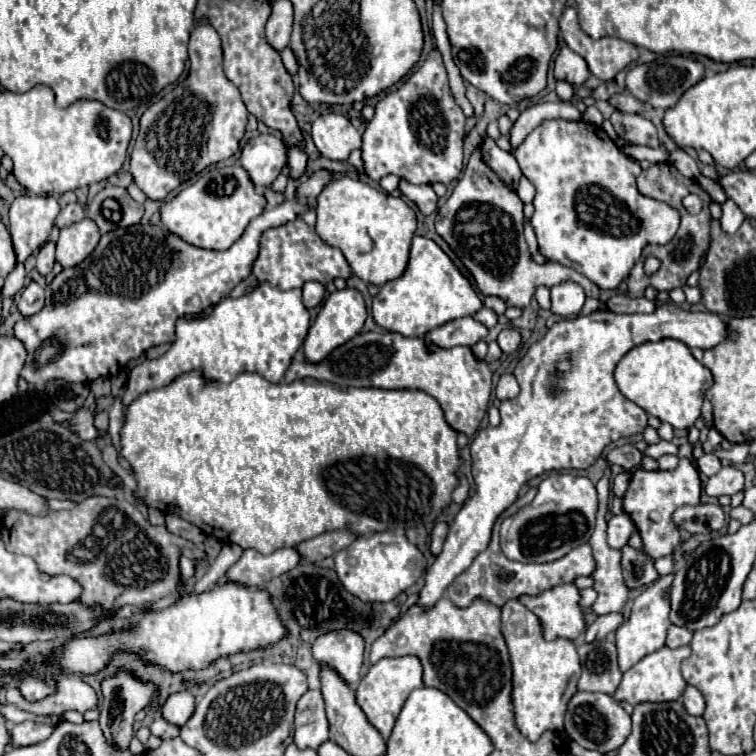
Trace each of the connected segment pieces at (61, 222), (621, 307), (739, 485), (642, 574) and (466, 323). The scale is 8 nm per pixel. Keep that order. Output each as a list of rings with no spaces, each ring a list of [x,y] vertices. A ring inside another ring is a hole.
[[[73,202],[73,204],[65,206],[65,208],[59,212],[59,216],[57,216],[57,220],[55,220],[55,226],[61,230],[61,228],[65,228],[65,226],[69,226],[69,224],[75,224],[75,222],[79,222],[79,220],[83,220],[83,218],[85,218],[85,208],[83,208],[81,204]]]
[[[615,294],[607,300],[607,308],[611,312],[653,312],[657,308],[657,302],[647,298],[631,298],[627,294]]]
[[[735,466],[721,468],[721,472],[711,476],[707,486],[705,486],[705,492],[709,496],[717,496],[717,498],[723,496],[723,494],[733,496],[733,494],[737,494],[741,490],[743,490],[743,472],[739,468],[735,468]]]
[[[625,546],[621,550],[621,556],[623,556],[623,560],[621,560],[623,578],[625,578],[625,584],[631,590],[637,590],[639,586],[653,582],[659,576],[655,566],[653,566],[653,558],[651,556],[639,554],[631,546]]]
[[[465,316],[461,320],[453,320],[443,324],[441,328],[435,328],[425,336],[425,340],[441,348],[453,348],[453,346],[473,346],[485,340],[487,334],[489,328],[485,324],[473,320],[473,316]]]

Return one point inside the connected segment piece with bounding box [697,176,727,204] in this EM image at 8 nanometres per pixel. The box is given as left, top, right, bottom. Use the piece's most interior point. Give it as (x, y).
(710, 186)

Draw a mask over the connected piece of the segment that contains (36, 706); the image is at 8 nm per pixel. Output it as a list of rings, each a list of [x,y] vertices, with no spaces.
[[[55,676],[53,680],[55,680],[55,692],[37,702],[25,700],[25,696],[21,696],[19,686],[5,686],[3,688],[5,702],[11,702],[19,710],[31,714],[57,714],[57,716],[61,716],[65,710],[77,710],[83,714],[85,710],[97,706],[95,690],[83,680],[75,676]]]

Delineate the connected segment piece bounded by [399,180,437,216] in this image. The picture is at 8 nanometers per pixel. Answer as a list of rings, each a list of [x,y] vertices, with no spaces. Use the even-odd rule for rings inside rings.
[[[401,180],[399,190],[417,204],[417,208],[421,210],[421,214],[433,214],[437,210],[437,194],[433,192],[433,188],[427,186],[417,186],[417,184],[409,184],[407,180]]]

